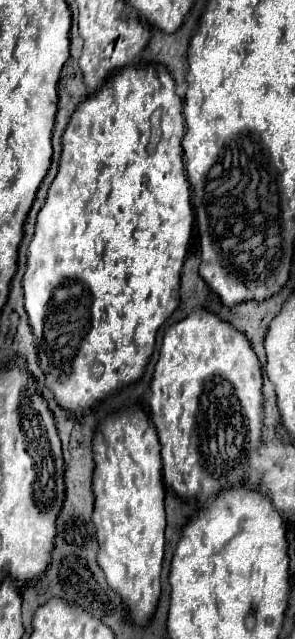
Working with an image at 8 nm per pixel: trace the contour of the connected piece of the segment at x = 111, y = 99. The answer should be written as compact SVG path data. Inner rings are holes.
M143 65L143 67L127 67L117 71L95 95L83 99L63 133L63 151L59 161L59 171L51 189L47 193L47 201L37 217L35 237L29 245L27 255L27 271L23 277L23 291L25 291L25 311L29 315L29 325L33 327L33 335L37 339L39 361L41 369L47 375L47 387L53 391L55 399L63 409L71 413L85 413L97 401L105 399L107 395L121 389L125 383L141 379L147 359L153 353L157 329L171 317L171 313L179 305L179 275L187 253L187 243L191 237L193 225L193 207L191 207L191 187L185 175L185 161L181 141L185 137L185 121L181 115L183 101L175 93L175 81L163 65ZM99 369L99 375L93 373Z

